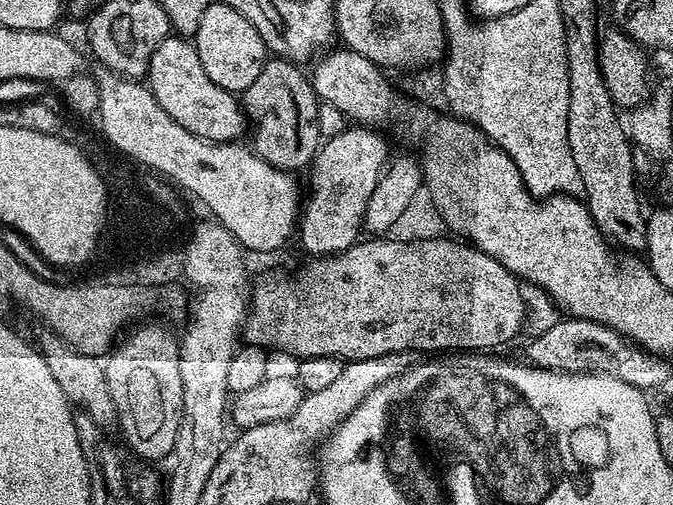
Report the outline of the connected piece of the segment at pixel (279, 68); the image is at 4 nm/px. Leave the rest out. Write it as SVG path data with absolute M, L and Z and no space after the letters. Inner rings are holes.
M283 58L265 59L262 66L262 74L254 78L253 84L242 93L242 107L244 115L250 121L250 132L253 132L250 147L257 156L270 162L276 168L285 170L307 169L316 157L316 150L322 143L320 135L318 116L321 101L312 88L312 81L306 75L299 63Z

